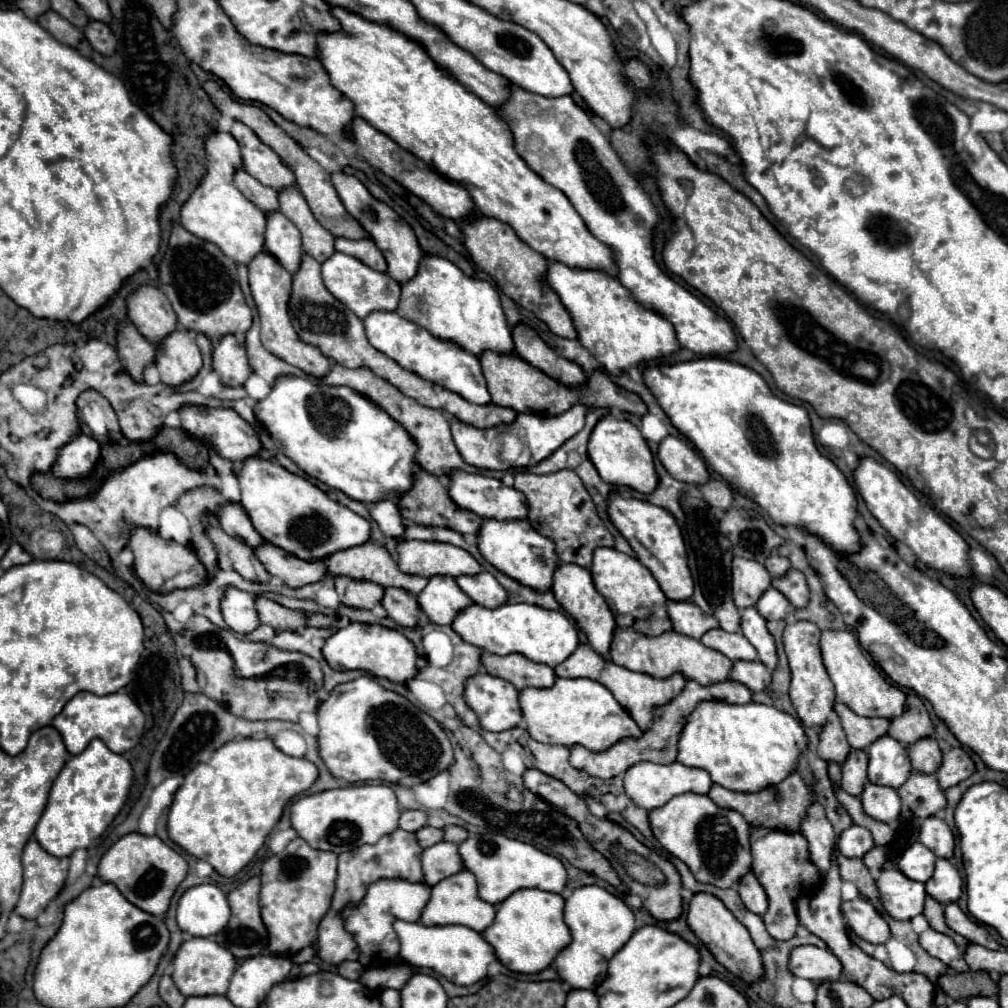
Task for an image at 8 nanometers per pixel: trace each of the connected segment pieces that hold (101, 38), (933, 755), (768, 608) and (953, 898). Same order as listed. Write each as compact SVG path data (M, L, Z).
M90 21L84 29L84 35L88 37L88 43L92 45L92 49L100 51L102 55L112 55L116 49L116 37L110 31L110 27L106 23L100 21Z
M922 737L922 739L906 745L906 749L908 749L908 757L910 757L914 771L922 771L922 773L938 771L942 753L940 753L940 747L934 737Z
M768 587L762 593L760 601L756 603L756 609L764 619L784 619L788 607L790 607L788 599L774 587Z
M936 859L932 877L924 883L926 893L942 905L956 903L962 893L962 877L948 859Z

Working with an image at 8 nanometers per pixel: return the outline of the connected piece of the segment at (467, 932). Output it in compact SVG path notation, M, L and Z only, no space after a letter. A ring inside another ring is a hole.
M396 921L394 923L396 935L400 939L400 957L420 969L432 969L452 981L454 985L474 985L480 979L486 977L490 961L496 959L496 953L484 937L468 927L462 925L436 925L436 927L426 927L422 923L406 923L406 921Z

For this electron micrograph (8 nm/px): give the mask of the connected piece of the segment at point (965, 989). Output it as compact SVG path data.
M966 971L966 973L944 973L938 977L938 985L956 1001L968 999L972 995L996 997L998 985L986 971Z

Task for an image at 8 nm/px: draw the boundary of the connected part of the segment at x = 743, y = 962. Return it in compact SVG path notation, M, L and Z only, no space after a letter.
M694 893L688 903L686 921L688 921L688 927L714 953L716 961L722 963L734 975L738 975L742 981L752 983L764 975L760 951L756 949L756 945L752 945L752 937L748 937L748 929L744 929L744 925L740 925L740 921L736 921L736 917L732 917L732 913L726 909L726 905L718 897L710 895L710 893Z

